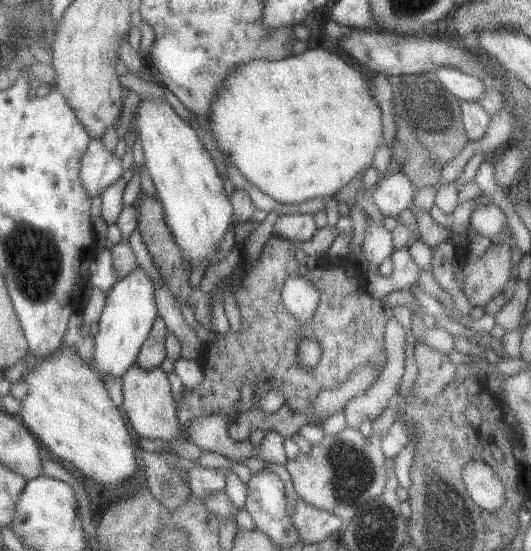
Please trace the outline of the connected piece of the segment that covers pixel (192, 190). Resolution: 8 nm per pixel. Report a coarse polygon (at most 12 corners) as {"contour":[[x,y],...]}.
{"contour":[[164,100],[130,127],[192,269],[233,224],[216,164]]}

